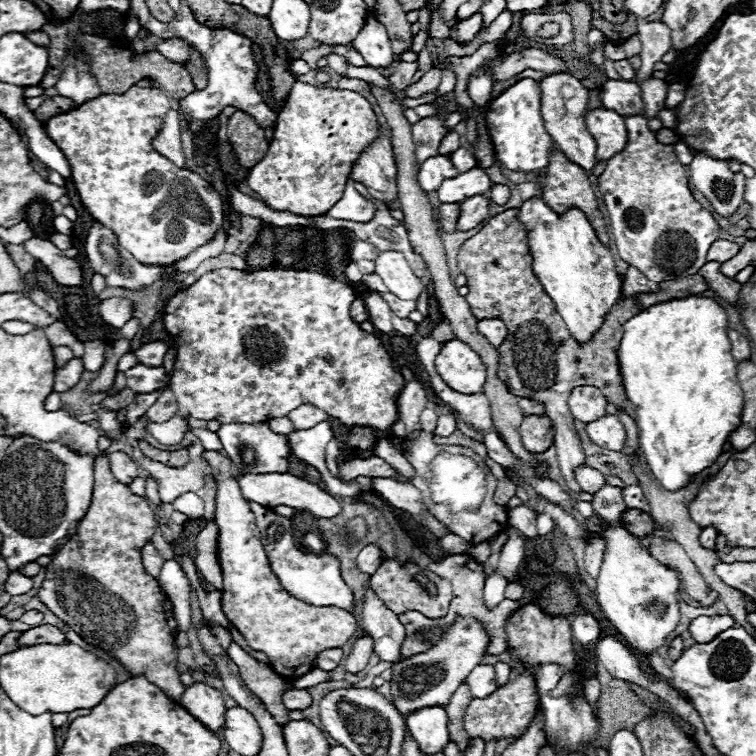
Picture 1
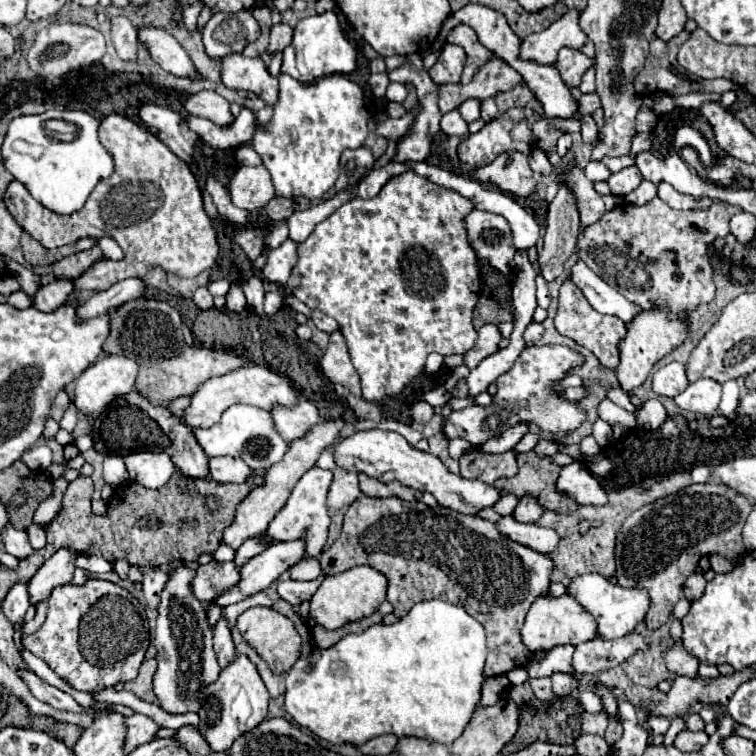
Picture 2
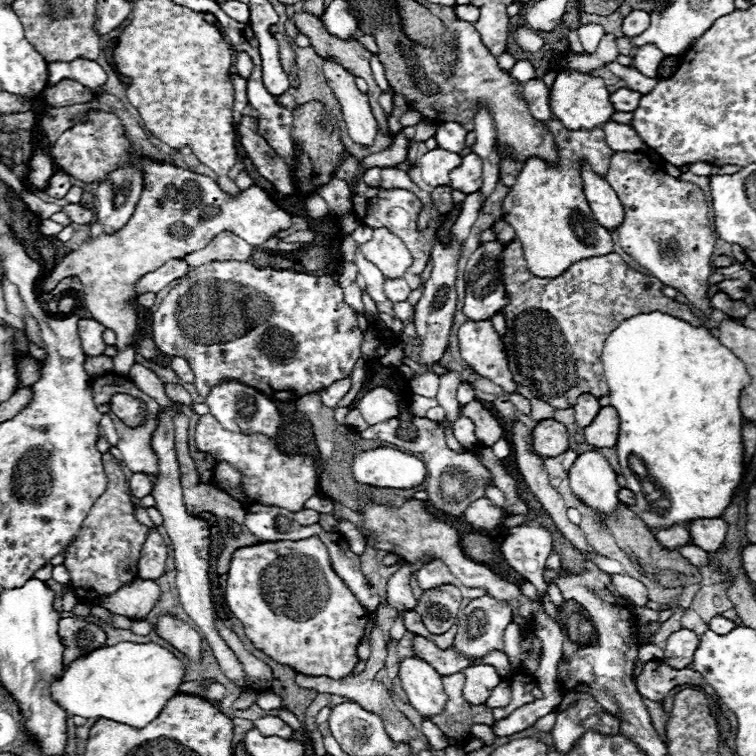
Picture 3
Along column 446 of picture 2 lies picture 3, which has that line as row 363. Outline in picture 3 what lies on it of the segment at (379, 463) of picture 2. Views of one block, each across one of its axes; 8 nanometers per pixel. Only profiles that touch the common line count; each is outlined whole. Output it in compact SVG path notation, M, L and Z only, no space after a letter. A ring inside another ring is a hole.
M466 320L460 330L458 330L458 344L460 344L460 356L466 360L466 364L480 376L492 380L494 384L502 386L502 390L506 390L508 394L516 390L516 384L512 380L512 372L508 368L508 354L504 352L504 344L502 338L498 336L498 332L492 326L492 320Z

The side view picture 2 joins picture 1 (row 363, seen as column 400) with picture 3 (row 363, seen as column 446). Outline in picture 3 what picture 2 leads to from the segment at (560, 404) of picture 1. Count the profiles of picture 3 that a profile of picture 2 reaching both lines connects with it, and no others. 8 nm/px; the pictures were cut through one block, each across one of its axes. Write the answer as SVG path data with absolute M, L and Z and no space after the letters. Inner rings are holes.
M514 240L508 242L508 246L504 246L504 284L510 300L504 306L506 328L508 328L508 332L504 334L504 346L506 346L508 366L512 370L514 382L524 384L528 388L534 386L536 390L532 390L532 394L548 402L552 408L574 406L580 394L592 394L596 398L608 394L600 356L606 338L610 336L612 330L618 328L622 320L632 318L636 314L648 314L660 310L664 314L686 320L692 326L702 326L700 318L696 318L686 304L676 302L662 294L662 282L658 278L636 272L634 268L626 266L622 258L614 252L606 256L574 262L566 272L562 272L556 278L538 278L528 270L528 264L524 260L524 250L520 242Z

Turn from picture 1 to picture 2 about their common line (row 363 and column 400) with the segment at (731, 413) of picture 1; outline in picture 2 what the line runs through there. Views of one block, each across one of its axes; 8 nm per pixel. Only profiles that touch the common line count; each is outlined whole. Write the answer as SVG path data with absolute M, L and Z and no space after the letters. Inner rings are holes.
M424 600L414 604L414 608L400 618L396 624L386 626L386 624L374 624L368 630L360 632L360 634L348 634L344 636L340 642L336 642L330 648L320 648L314 646L310 656L300 658L290 672L284 674L284 684L286 684L286 692L284 692L284 710L302 726L308 728L310 732L314 732L316 736L320 736L322 740L330 742L330 744L352 744L352 746L362 746L368 740L372 740L374 736L380 734L396 734L396 736L418 736L418 738L428 738L432 742L440 742L440 744L450 744L454 742L466 728L466 724L470 722L470 716L474 712L474 708L478 706L480 700L480 686L484 682L482 676L482 668L486 662L486 634L482 624L478 624L478 620L474 620L470 614L466 614L466 610L462 606L454 606L450 602L444 600Z

